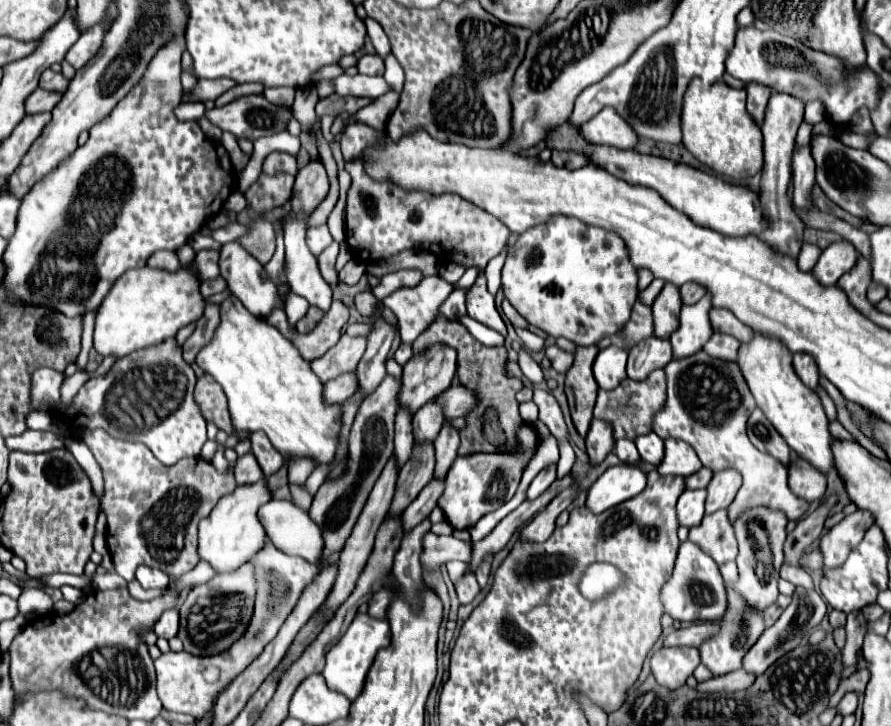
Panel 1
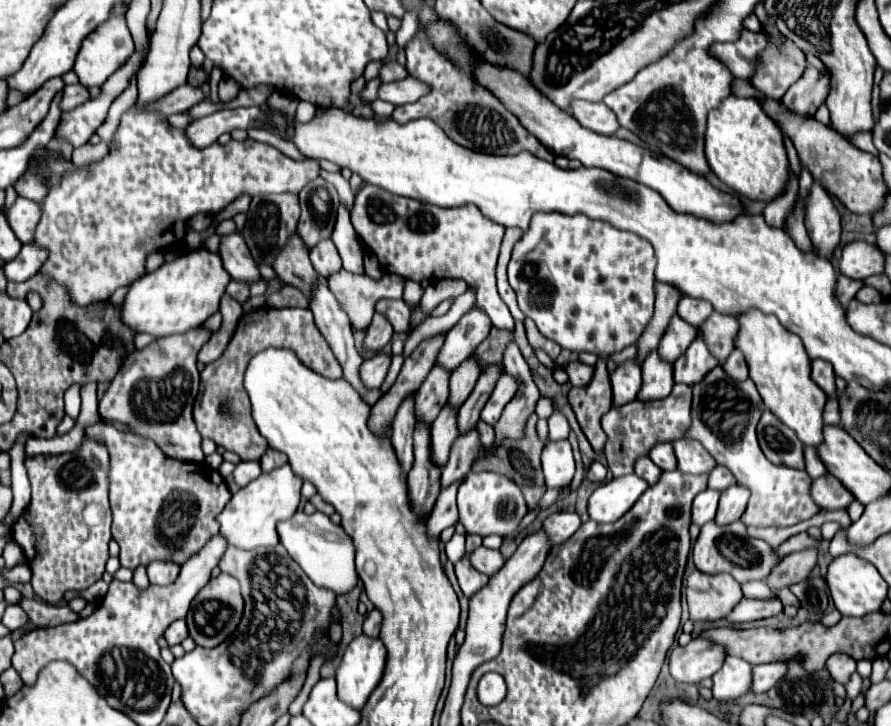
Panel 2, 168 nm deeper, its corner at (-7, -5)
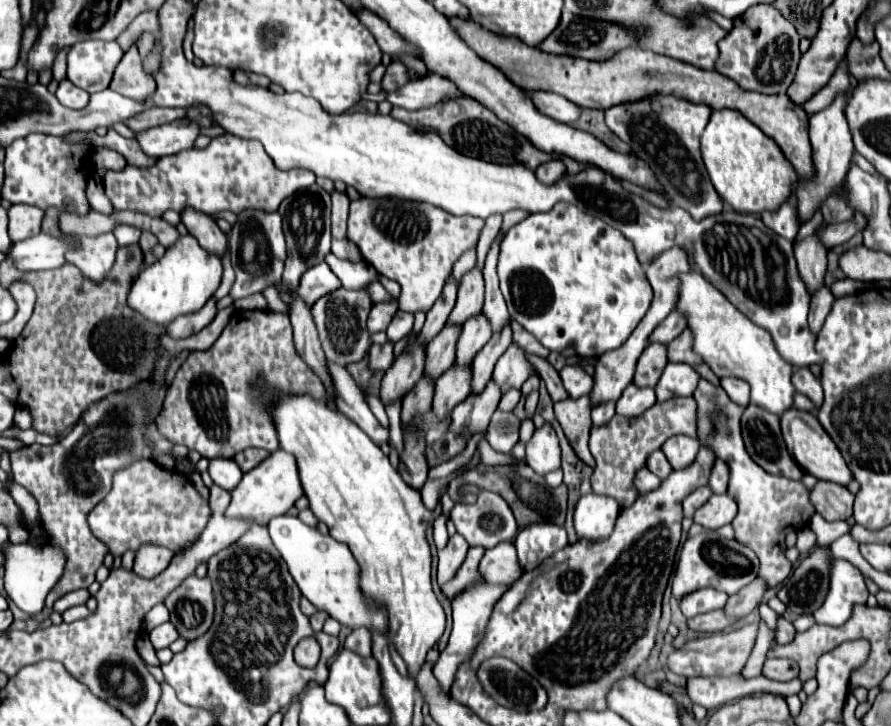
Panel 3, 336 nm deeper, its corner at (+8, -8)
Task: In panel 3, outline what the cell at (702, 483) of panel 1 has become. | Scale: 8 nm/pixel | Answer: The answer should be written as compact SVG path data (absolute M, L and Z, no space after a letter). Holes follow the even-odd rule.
M722 460L714 462L708 486L710 486L710 490L714 494L724 494L726 492L726 486L728 486L728 466Z

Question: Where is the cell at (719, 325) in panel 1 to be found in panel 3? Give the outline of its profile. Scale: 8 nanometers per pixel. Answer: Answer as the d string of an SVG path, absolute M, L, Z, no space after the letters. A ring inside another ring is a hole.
M688 328L668 344L668 360L690 364L710 384L718 384L718 376L708 368L708 364L704 364L704 360L700 360L700 356L696 356L696 352L692 352L692 332Z

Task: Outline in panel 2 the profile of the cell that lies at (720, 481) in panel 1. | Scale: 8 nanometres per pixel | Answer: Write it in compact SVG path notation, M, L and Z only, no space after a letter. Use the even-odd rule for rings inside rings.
M733 485L731 489L725 489L721 493L721 501L719 501L715 521L719 525L729 525L729 523L739 521L747 509L747 501L749 501L749 489L747 487Z

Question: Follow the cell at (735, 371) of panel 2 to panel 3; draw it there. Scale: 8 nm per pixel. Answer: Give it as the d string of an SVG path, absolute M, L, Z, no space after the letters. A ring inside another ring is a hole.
M724 376L724 378L720 378L720 384L722 384L722 388L728 392L728 396L734 402L738 402L742 406L748 406L748 400L750 400L750 386L748 386L748 382L744 382L740 378Z

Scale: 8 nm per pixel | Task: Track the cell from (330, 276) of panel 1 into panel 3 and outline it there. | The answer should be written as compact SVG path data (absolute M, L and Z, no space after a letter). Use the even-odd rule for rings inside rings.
M338 288L336 292L330 292L328 296L322 296L312 306L312 316L320 334L322 350L330 362L348 366L352 362L358 362L366 356L372 340L366 330L366 318L370 312L370 294L368 290L346 290Z

